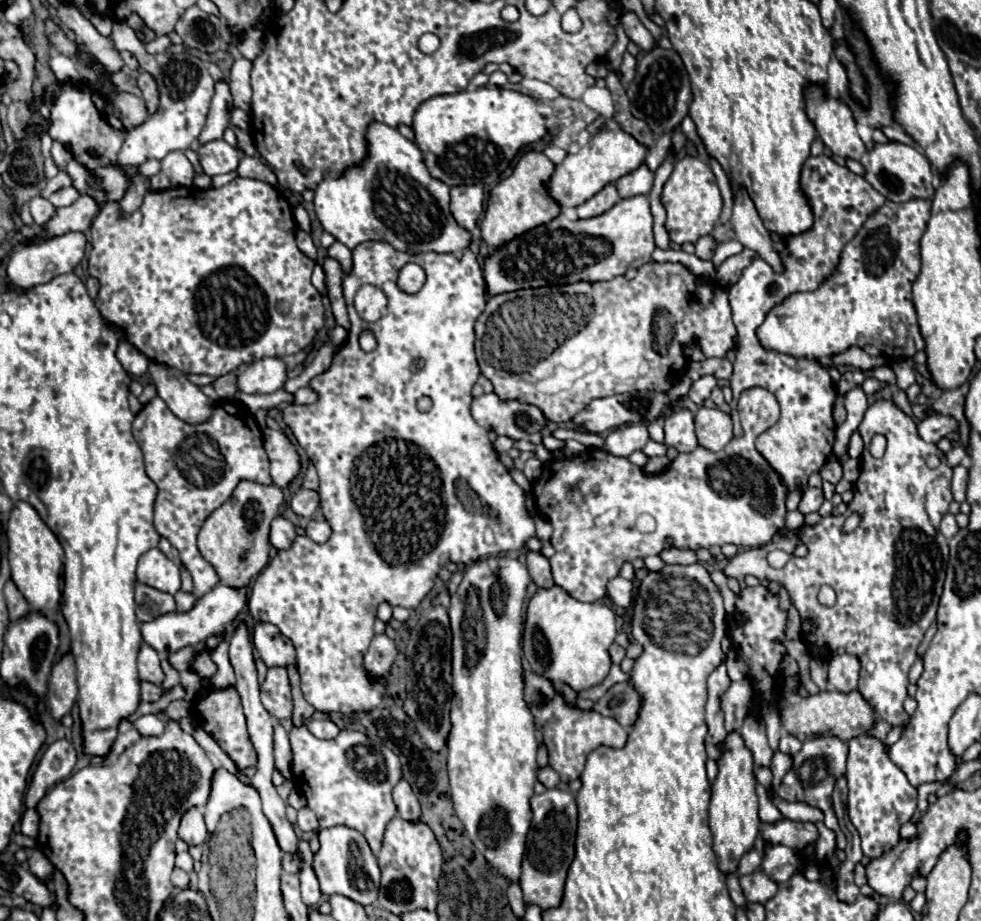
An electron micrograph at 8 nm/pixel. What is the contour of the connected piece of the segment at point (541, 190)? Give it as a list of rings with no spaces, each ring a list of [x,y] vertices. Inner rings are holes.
[[[526,151],[518,165],[514,167],[512,175],[500,181],[488,197],[488,207],[484,213],[484,219],[480,223],[482,239],[496,249],[496,245],[504,245],[504,241],[510,241],[512,237],[524,233],[524,229],[532,229],[536,225],[542,225],[544,221],[552,221],[556,213],[560,211],[558,203],[548,195],[544,183],[550,179],[554,171],[554,163],[540,151]]]

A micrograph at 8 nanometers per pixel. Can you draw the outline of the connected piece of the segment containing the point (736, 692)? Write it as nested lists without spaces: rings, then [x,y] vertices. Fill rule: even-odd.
[[[748,677],[738,683],[732,683],[720,695],[720,707],[724,711],[726,731],[742,727],[742,721],[744,721],[750,705],[752,705],[752,681]]]

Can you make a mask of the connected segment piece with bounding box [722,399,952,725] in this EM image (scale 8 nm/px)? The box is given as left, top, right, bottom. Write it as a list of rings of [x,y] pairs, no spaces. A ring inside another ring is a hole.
[[[874,401],[858,427],[858,433],[864,439],[864,453],[860,477],[856,481],[854,499],[848,505],[848,511],[840,517],[822,517],[820,523],[802,527],[798,531],[790,531],[788,535],[774,535],[768,545],[746,549],[736,557],[728,559],[724,565],[724,575],[734,577],[736,581],[744,581],[746,575],[754,575],[762,581],[776,581],[780,583],[790,599],[792,605],[798,609],[802,619],[802,637],[812,655],[832,657],[838,653],[854,655],[860,661],[860,683],[858,691],[864,701],[874,709],[878,719],[888,721],[890,725],[908,725],[910,717],[906,715],[902,703],[908,697],[908,671],[916,661],[916,649],[926,633],[926,629],[936,619],[938,601],[942,595],[944,585],[944,571],[948,565],[948,541],[938,535],[938,523],[948,513],[948,505],[952,501],[950,479],[952,467],[946,463],[944,453],[936,447],[936,443],[928,443],[918,435],[916,423],[902,413],[892,401]],[[880,433],[888,439],[886,453],[882,459],[874,459],[868,451],[870,439]],[[928,455],[940,457],[940,467],[930,469],[926,465]],[[850,513],[860,513],[862,521],[852,533],[844,533],[842,525]],[[802,541],[808,547],[806,557],[796,557],[794,549]],[[772,549],[782,549],[790,555],[790,561],[782,569],[772,569],[766,561],[766,555]],[[822,585],[830,585],[836,591],[836,605],[824,607],[818,603],[816,595]]]

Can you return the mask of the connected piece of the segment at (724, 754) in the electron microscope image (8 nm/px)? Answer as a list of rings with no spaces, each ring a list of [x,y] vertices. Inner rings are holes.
[[[740,731],[726,735],[720,747],[718,775],[712,783],[710,799],[710,829],[714,835],[714,851],[718,855],[718,865],[722,873],[736,871],[740,857],[754,847],[756,835],[759,835],[758,795],[756,795],[756,775],[752,751],[744,745]]]

